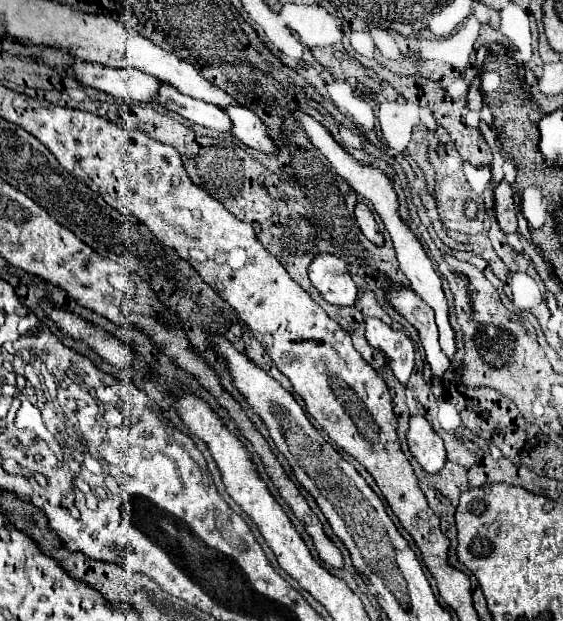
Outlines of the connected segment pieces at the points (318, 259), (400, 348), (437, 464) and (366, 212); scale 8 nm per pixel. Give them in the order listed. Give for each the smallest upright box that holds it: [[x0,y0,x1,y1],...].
[[309,254,357,306],[365,318,415,384],[407,416,445,474],[355,202,385,246]]

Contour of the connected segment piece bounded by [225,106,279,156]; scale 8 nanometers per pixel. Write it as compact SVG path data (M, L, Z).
M231 106L229 110L225 110L233 122L233 134L247 144L249 148L267 154L267 156L279 156L277 144L271 140L269 136L269 128L265 126L265 122L251 112L245 106Z

